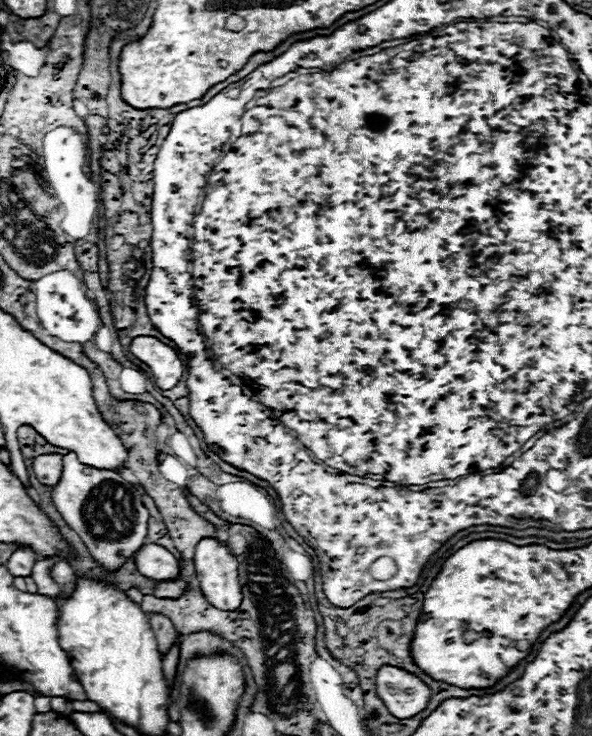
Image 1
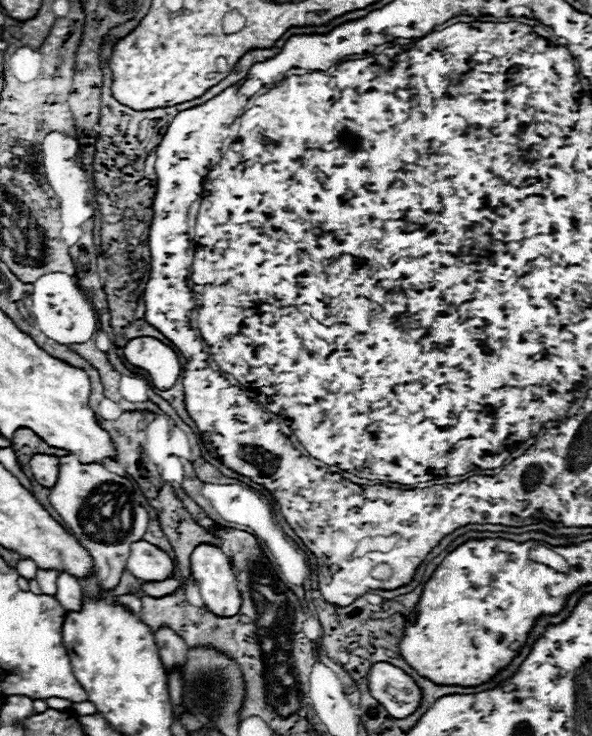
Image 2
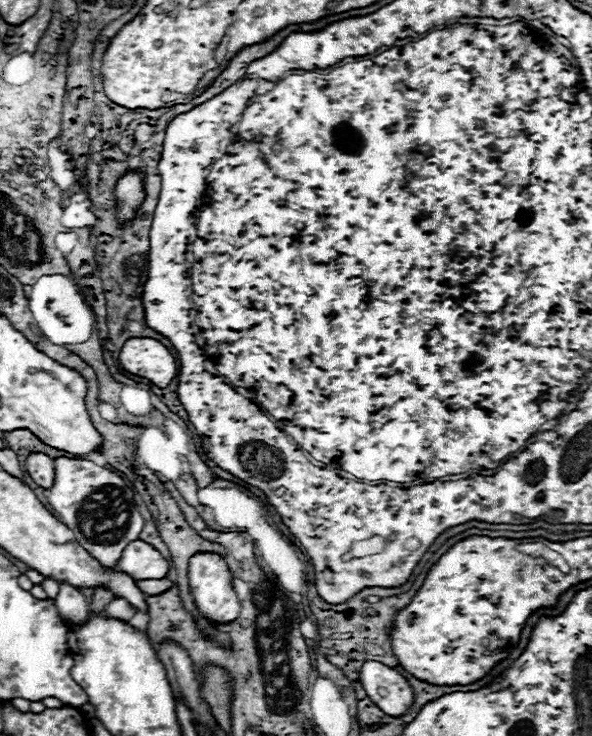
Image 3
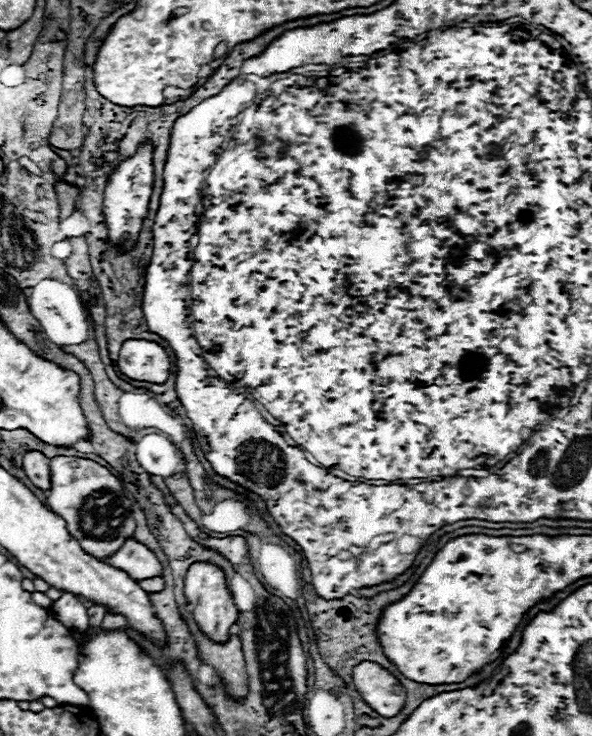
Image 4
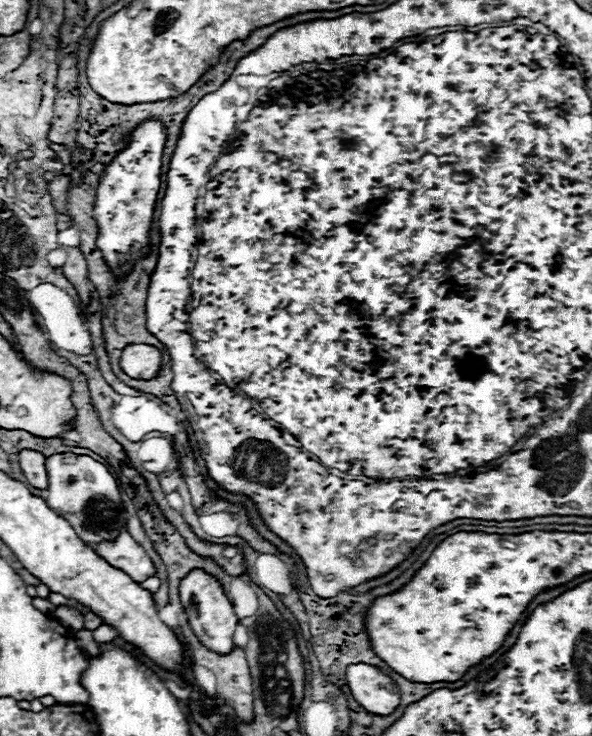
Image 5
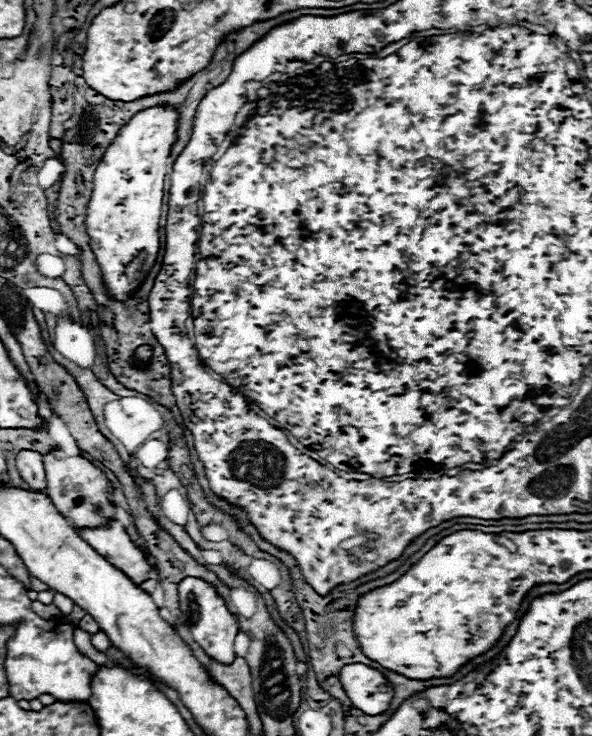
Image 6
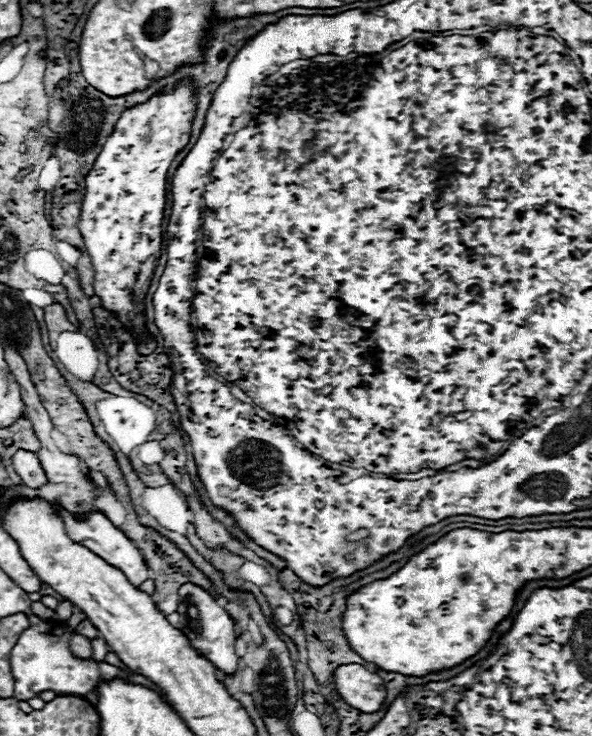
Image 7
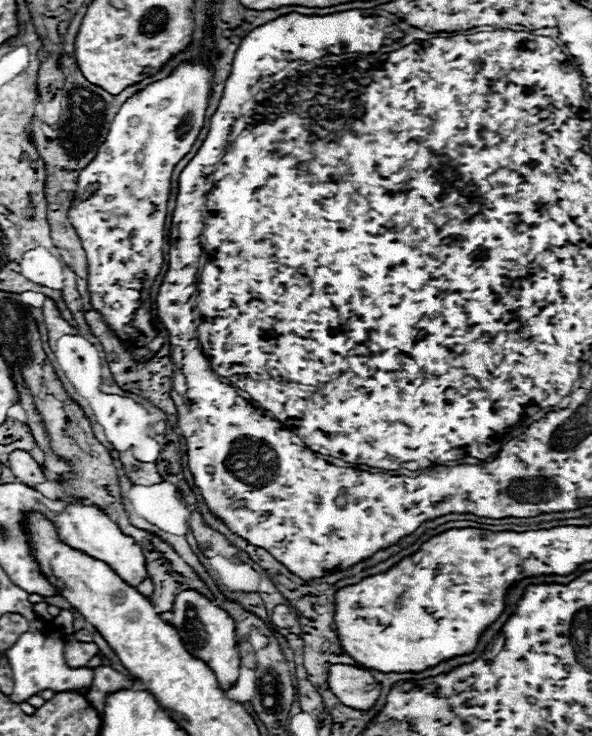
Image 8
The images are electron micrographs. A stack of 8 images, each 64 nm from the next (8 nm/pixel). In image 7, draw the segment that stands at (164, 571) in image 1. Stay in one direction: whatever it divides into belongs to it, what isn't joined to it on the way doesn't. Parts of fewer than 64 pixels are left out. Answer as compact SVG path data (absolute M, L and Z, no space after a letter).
M56 508L56 510L64 518L66 532L68 532L68 536L72 536L72 540L84 544L86 548L90 548L92 552L96 552L100 558L108 560L108 564L120 568L124 572L124 576L128 576L128 580L132 580L132 584L140 586L144 580L150 578L148 576L148 572L150 572L148 570L148 564L146 564L144 556L140 554L140 550L136 548L136 544L122 530L118 530L104 514L96 512L96 514L90 516L90 520L74 520L74 516L68 514L68 512L64 512L62 508Z

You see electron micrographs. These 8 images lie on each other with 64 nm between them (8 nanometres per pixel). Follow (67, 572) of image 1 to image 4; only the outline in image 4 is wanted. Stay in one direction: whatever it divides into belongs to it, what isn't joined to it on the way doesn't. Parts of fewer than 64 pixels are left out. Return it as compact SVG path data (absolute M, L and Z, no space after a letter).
M62 592L62 596L52 604L52 610L56 612L56 618L66 626L66 628L72 628L72 630L88 630L88 624L90 624L90 618L88 618L88 612L82 604L82 600L72 594L72 592Z

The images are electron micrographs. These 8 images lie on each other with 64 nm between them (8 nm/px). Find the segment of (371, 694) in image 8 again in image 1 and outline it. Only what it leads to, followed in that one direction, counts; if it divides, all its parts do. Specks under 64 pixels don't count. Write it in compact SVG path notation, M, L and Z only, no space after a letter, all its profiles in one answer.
M384 666L376 676L376 694L396 718L410 718L422 712L432 696L432 690L414 674Z

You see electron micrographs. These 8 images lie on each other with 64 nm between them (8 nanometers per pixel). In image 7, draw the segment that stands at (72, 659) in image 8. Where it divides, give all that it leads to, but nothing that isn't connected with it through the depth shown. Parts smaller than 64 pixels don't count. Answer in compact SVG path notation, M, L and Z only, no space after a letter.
M74 634L72 636L72 652L80 658L90 658L92 656L92 646L90 646L90 640L84 638L84 636L78 636Z

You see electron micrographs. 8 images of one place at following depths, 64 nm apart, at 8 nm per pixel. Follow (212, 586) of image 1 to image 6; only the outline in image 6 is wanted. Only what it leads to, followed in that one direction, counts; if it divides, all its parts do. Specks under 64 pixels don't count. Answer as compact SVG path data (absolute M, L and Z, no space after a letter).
M188 576L178 584L178 596L180 596L180 610L186 616L188 628L192 632L194 642L212 658L218 662L230 664L234 660L234 636L238 632L238 620L228 610L226 602L220 598L220 594L202 578Z

